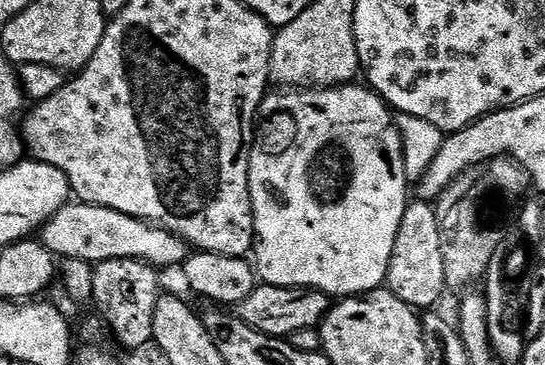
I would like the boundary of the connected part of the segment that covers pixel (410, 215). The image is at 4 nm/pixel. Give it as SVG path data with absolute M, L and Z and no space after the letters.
M411 201L401 217L397 241L393 241L393 257L387 270L386 290L393 292L405 305L416 309L431 309L448 290L445 281L445 261L441 257L440 212L430 202Z

